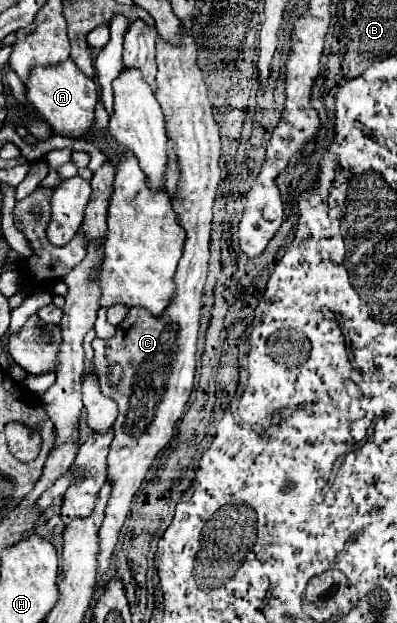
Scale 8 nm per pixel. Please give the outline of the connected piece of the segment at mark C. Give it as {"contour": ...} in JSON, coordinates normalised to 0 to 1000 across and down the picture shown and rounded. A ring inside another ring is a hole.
{"contour":[[[466,48],[461,51],[461,67],[456,74],[431,74],[421,67],[411,67],[406,59],[395,56],[393,64],[393,101],[395,101],[395,161],[411,173],[416,183],[416,199],[421,199],[421,215],[441,234],[441,247],[446,247],[446,266],[451,266],[451,292],[446,292],[446,311],[431,318],[436,337],[446,343],[446,356],[451,363],[466,369],[471,385],[466,385],[466,401],[461,411],[451,417],[446,427],[446,440],[441,440],[441,456],[446,456],[446,472],[431,485],[431,494],[416,498],[416,504],[401,504],[401,510],[380,510],[380,504],[370,504],[370,498],[340,498],[330,494],[325,504],[315,507],[315,514],[295,523],[295,539],[275,543],[275,546],[254,546],[239,543],[234,546],[234,562],[239,562],[239,594],[244,594],[244,607],[249,607],[249,623],[259,636],[275,636],[295,645],[300,652],[300,668],[285,681],[285,709],[275,719],[275,732],[270,732],[270,767],[280,777],[280,796],[270,803],[270,815],[264,815],[264,831],[259,841],[249,848],[249,889],[244,889],[244,937],[239,947],[254,944],[254,931],[259,921],[275,912],[280,902],[280,889],[290,883],[305,844],[320,831],[330,803],[340,796],[340,790],[350,787],[350,780],[365,770],[370,754],[380,751],[385,738],[395,735],[395,729],[431,709],[436,693],[441,693],[441,681],[456,674],[466,648],[486,629],[486,604],[491,604],[491,552],[496,552],[496,533],[501,533],[501,498],[506,498],[506,465],[516,456],[516,443],[521,443],[521,421],[526,421],[526,369],[531,369],[531,334],[537,334],[537,321],[547,311],[547,299],[552,299],[552,254],[557,254],[557,225],[552,225],[552,205],[537,193],[537,180],[531,180],[531,164],[521,157],[521,138],[511,128],[511,119],[496,106],[496,77],[491,67],[481,61],[481,55]],[[280,581],[300,581],[310,587],[310,607],[300,613],[295,626],[280,626],[270,620],[270,600],[275,600],[275,587]]]}

